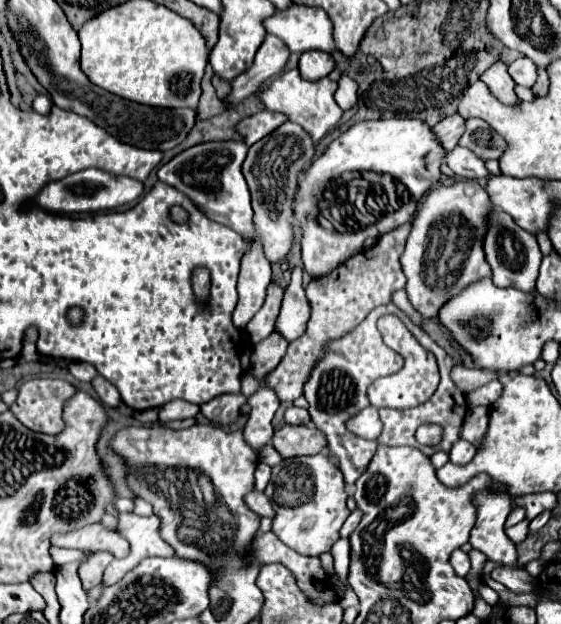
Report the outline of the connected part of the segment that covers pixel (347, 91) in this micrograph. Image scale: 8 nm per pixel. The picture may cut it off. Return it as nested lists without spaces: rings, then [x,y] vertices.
[[[341,77],[339,79],[339,89],[335,93],[335,101],[339,103],[339,107],[343,111],[347,111],[349,107],[353,107],[357,103],[357,81],[351,79],[351,77]]]

